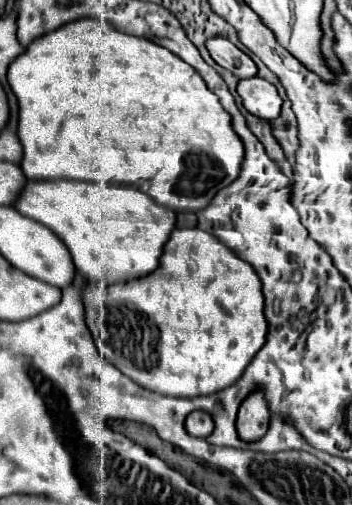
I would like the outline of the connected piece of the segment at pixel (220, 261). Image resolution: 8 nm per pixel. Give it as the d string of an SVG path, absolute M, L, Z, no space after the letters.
M175 228L175 232L171 232L171 236L169 236L169 240L165 244L159 268L155 272L143 276L143 278L113 284L113 286L87 284L85 290L83 290L83 304L85 304L87 326L91 328L91 332L95 336L95 344L97 344L97 350L101 352L101 356L107 358L115 368L119 368L125 376L129 376L139 386L143 386L143 388L147 388L151 392L159 392L163 396L173 396L173 398L207 396L207 394L215 394L215 392L235 384L243 376L245 368L251 364L251 360L259 352L259 348L263 348L265 336L267 336L267 320L265 320L265 314L263 314L265 298L263 298L259 276L233 250L229 250L225 244L217 242L215 236L211 236L209 232L203 232L199 228Z

